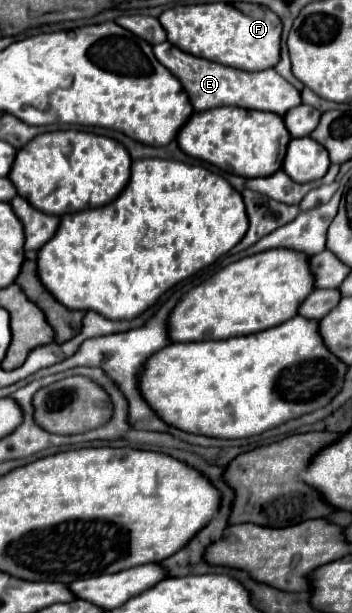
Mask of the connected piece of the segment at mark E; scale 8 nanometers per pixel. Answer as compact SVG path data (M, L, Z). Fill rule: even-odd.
M168 41L156 45L154 55L182 83L182 89L188 93L188 99L194 111L204 111L204 109L222 107L222 105L236 105L244 109L258 109L258 111L284 115L288 109L302 103L298 89L294 89L286 79L282 79L274 69L248 73L234 67L224 67L220 63L200 59L190 53L182 53L178 47L170 45Z

